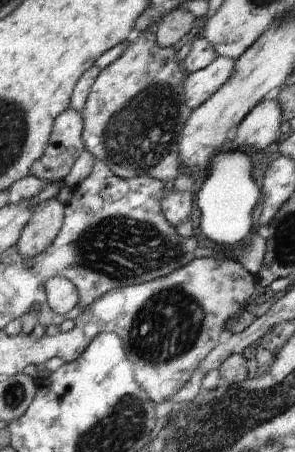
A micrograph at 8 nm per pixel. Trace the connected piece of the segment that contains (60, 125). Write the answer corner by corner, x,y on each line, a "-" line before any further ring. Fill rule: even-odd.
68,108
56,118
54,129
43,157
31,165
30,173
48,182
65,180
87,149
82,137
83,114
79,111

